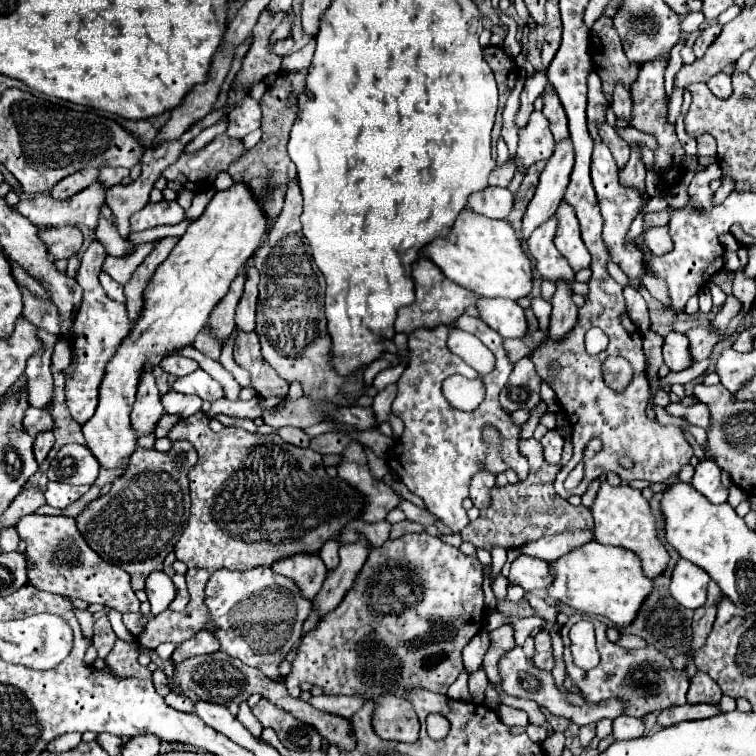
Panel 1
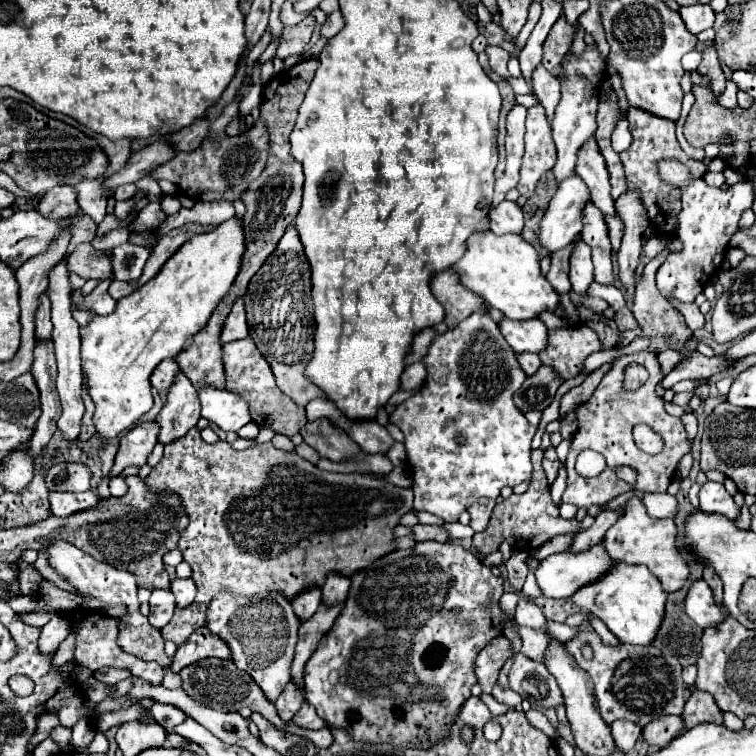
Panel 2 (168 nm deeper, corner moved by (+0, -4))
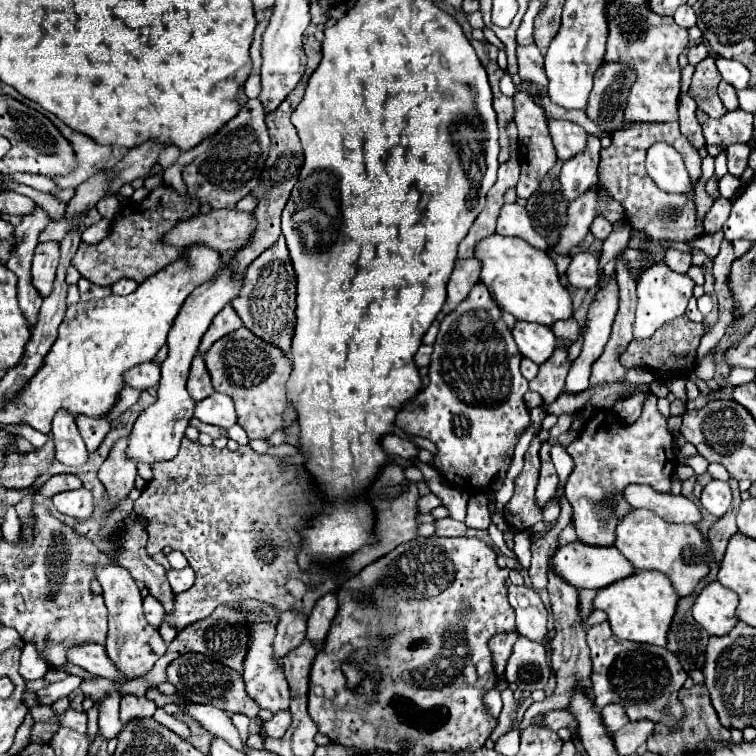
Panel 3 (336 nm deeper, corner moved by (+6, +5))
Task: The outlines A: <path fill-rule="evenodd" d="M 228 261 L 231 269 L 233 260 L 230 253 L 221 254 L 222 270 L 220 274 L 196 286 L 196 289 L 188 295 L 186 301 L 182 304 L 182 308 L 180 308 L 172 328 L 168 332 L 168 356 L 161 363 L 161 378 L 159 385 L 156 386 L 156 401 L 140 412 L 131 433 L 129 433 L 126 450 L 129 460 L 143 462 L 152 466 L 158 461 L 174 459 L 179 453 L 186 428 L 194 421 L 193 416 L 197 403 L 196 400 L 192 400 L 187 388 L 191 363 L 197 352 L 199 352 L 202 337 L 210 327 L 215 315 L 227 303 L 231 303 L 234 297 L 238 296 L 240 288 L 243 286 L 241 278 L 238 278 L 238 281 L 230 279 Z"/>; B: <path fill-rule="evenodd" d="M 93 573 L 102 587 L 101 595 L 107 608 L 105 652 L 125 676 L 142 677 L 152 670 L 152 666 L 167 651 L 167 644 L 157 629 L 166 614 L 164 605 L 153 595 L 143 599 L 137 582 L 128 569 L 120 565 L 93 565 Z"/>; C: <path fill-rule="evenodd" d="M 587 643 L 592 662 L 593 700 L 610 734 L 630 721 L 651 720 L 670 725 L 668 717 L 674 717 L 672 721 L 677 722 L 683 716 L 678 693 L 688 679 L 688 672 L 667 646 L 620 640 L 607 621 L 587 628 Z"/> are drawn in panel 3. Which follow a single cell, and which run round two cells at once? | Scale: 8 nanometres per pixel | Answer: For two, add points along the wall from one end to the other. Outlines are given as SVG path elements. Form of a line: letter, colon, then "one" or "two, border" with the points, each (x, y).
A: one
B: two, border (143, 599), (143, 615), (152, 625), (157, 627)
C: two, border (600, 709), (606, 704), (616, 702), (625, 710), (631, 720)

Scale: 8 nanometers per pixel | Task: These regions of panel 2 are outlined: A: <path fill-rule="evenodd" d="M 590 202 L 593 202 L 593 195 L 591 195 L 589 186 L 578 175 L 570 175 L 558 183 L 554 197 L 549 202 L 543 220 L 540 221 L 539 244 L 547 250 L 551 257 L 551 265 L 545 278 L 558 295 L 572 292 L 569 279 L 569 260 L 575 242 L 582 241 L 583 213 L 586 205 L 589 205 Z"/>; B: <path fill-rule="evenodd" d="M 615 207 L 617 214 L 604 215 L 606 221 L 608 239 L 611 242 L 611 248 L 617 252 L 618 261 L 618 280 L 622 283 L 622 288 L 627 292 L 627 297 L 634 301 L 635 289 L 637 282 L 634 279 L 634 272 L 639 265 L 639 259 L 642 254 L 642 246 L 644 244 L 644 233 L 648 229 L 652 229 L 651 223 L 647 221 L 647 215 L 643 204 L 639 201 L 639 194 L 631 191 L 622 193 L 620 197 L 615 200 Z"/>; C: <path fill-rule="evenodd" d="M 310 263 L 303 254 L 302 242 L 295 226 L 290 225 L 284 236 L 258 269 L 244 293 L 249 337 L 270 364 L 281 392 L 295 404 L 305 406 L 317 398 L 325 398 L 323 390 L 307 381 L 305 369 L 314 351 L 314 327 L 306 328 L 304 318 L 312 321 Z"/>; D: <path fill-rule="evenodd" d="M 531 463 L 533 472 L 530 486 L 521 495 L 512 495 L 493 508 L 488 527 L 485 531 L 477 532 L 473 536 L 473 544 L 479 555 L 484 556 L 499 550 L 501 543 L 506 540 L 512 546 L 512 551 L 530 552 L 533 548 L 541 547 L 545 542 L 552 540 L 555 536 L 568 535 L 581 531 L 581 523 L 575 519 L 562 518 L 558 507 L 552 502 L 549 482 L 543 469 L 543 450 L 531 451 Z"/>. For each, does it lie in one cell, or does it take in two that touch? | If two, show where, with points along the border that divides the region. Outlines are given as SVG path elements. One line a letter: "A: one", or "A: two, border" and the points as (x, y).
A: two, border (580, 234), (578, 233), (572, 242), (556, 250), (550, 256)
B: two, border (618, 213), (623, 224), (623, 233), (616, 251)
C: one
D: one

